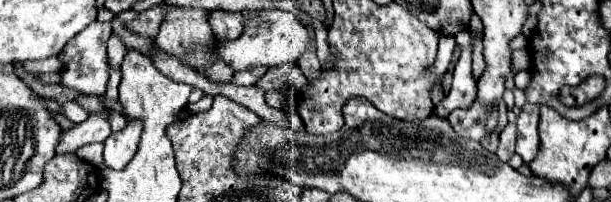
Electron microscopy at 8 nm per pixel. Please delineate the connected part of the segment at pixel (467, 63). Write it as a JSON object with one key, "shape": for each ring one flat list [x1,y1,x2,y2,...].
{"shape":[[462,31,456,35,456,43,460,45,462,53,454,69,454,81,452,89,446,95,446,99,436,105,434,115,448,117,454,109,466,109,466,105,474,103,474,97,478,95,478,79,472,73,472,49,470,49,470,33]]}

